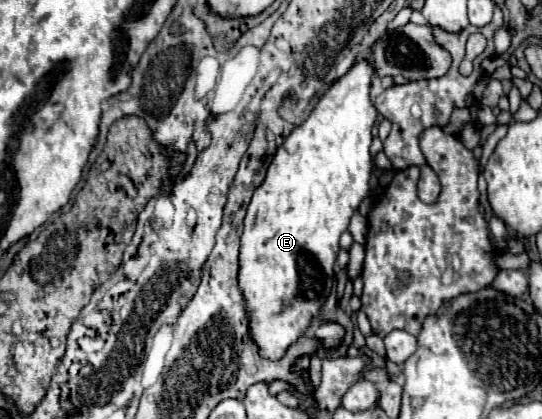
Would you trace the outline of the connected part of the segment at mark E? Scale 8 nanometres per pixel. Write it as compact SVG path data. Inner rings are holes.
M361 61L361 63L353 65L347 71L347 75L343 75L341 79L337 79L329 87L329 91L319 99L319 103L315 105L315 109L307 117L307 121L303 125L295 127L293 133L285 139L285 143L277 149L273 161L269 163L265 181L255 189L253 199L251 199L251 203L247 207L247 215L245 215L245 221L243 221L245 229L243 229L243 235L241 235L241 249L239 249L239 275L237 275L237 279L239 279L239 289L243 291L243 299L245 299L245 307L247 307L251 339L257 345L259 355L265 357L265 359L279 361L287 353L289 345L293 345L307 331L311 319L317 317L317 313L321 311L321 305L329 297L331 285L333 285L333 267L335 267L335 259L337 259L337 253L339 253L339 237L347 229L349 219L359 209L361 201L369 195L369 179L371 179L371 155L369 155L369 147L371 147L371 139L373 139L371 129L373 129L375 119L377 119L377 109L375 109L373 99L371 99L371 81L373 81L373 77L375 77L375 71L373 71L371 63Z

